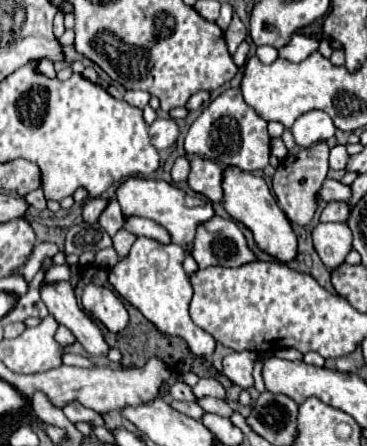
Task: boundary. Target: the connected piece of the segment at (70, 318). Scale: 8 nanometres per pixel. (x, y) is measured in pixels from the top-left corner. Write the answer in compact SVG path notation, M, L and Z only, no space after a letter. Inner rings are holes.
M68 282L40 284L40 296L48 312L58 320L58 324L66 326L90 354L94 356L108 354L108 344L104 342L100 328L78 306L76 294Z

